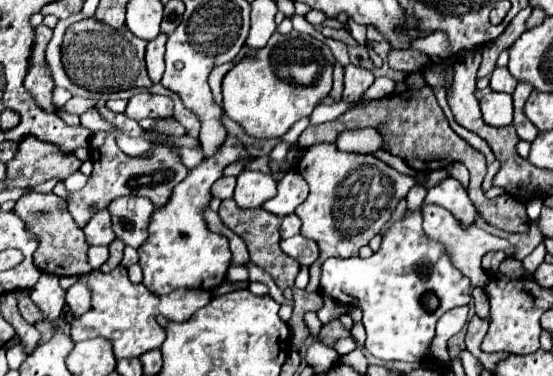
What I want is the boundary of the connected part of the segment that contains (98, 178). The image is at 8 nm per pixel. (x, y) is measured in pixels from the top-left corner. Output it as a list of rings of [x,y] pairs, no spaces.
[[[106,106],[98,108],[100,116],[104,120],[108,120],[116,132],[120,134],[128,134],[128,136],[142,136],[146,138],[148,142],[152,142],[152,148],[150,148],[150,156],[148,158],[132,158],[128,154],[124,154],[118,144],[116,144],[116,136],[112,132],[96,132],[92,138],[90,138],[90,144],[88,144],[88,150],[90,150],[90,160],[94,164],[94,170],[90,174],[90,180],[88,184],[70,194],[70,200],[68,200],[68,212],[72,214],[74,222],[82,228],[96,212],[104,210],[114,198],[118,196],[146,196],[154,202],[154,206],[162,206],[168,202],[174,186],[186,178],[188,174],[188,168],[182,164],[180,156],[178,156],[178,146],[170,146],[170,144],[164,144],[164,142],[158,142],[158,140],[164,140],[164,138],[170,138],[168,134],[162,134],[162,132],[150,132],[150,130],[144,130],[136,120],[130,120],[126,114],[116,114],[112,110],[108,110]]]

